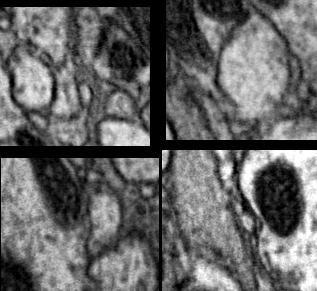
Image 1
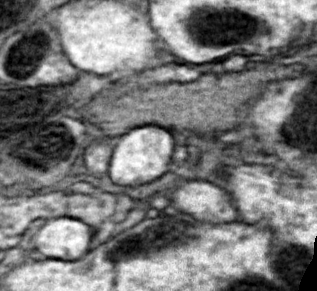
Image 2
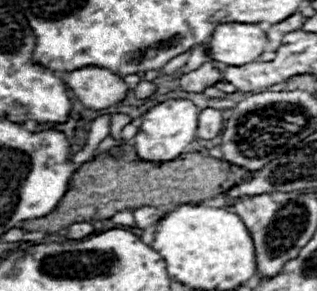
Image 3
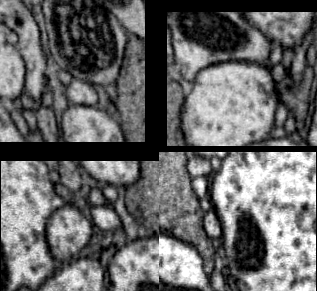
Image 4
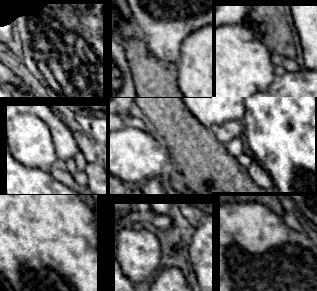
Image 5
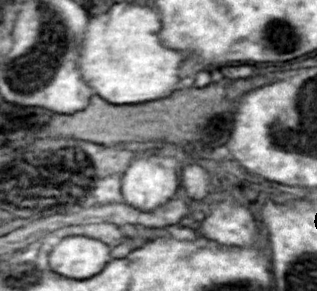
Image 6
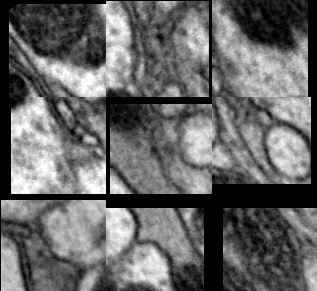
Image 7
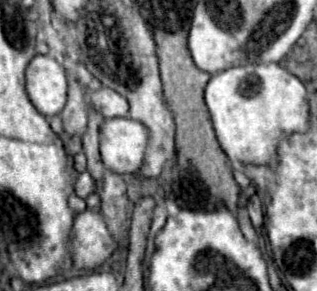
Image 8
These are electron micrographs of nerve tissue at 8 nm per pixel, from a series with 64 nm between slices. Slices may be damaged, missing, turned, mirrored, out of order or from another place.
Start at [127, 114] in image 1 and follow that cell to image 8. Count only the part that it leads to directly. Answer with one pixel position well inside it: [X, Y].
[111, 105]

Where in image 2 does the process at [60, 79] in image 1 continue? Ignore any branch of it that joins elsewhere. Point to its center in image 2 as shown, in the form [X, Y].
[95, 209]

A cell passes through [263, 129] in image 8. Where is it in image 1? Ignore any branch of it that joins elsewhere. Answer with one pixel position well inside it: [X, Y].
[253, 66]

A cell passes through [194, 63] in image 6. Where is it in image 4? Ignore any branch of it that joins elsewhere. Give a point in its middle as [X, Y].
[198, 166]

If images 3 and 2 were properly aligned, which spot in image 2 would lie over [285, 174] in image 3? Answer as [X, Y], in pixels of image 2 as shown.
[26, 106]

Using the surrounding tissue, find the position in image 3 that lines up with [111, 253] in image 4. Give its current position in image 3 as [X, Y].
[68, 126]

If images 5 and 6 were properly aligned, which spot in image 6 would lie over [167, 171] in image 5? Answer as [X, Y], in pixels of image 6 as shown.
[182, 154]

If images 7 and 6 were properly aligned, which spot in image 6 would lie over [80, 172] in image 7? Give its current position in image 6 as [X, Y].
[178, 55]

